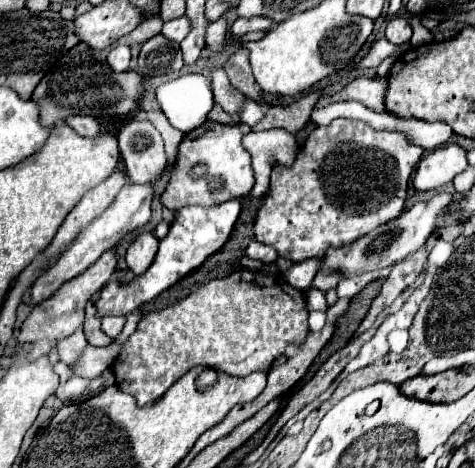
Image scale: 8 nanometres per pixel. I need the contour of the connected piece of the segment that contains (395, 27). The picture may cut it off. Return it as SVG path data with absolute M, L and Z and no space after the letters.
M391 18L389 24L387 24L387 30L385 30L385 38L391 42L391 44L403 44L411 38L411 26L405 18Z

